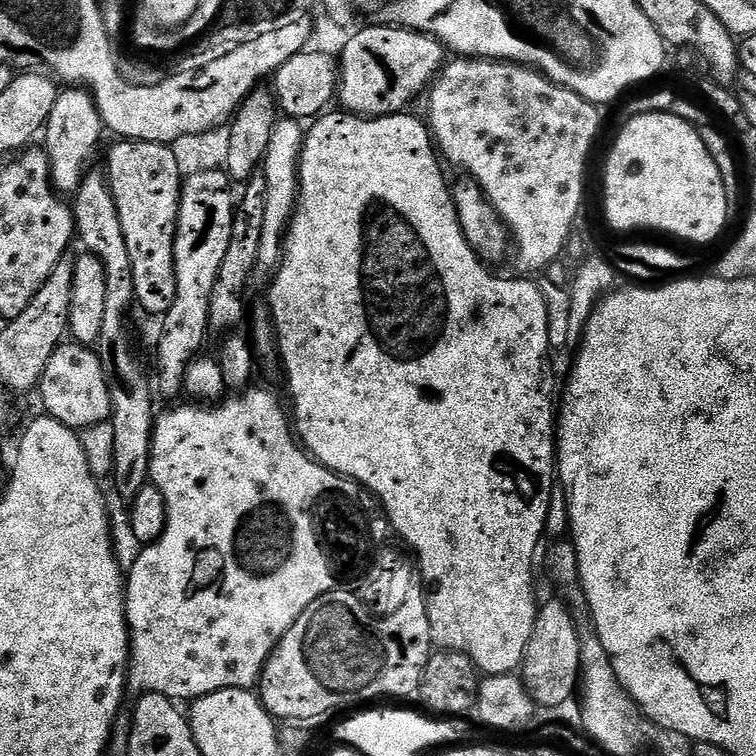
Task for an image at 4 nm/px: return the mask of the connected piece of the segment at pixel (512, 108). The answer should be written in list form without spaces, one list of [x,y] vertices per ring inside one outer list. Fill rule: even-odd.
[[[449,59],[427,93],[426,123],[439,155],[457,164],[464,171],[461,173],[480,187],[503,220],[514,252],[516,248],[516,264],[524,271],[521,273],[532,274],[528,272],[550,267],[563,254],[572,236],[572,227],[584,204],[584,171],[592,143],[600,132],[601,109],[526,65],[507,60]]]

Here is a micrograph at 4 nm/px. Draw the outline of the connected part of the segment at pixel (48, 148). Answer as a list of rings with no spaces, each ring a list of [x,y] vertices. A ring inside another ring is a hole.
[[[79,86],[65,87],[57,95],[54,110],[50,110],[50,118],[44,123],[42,133],[42,147],[48,155],[52,187],[57,193],[76,193],[80,179],[89,167],[88,159],[95,154],[103,136],[106,136],[106,129],[91,92]]]

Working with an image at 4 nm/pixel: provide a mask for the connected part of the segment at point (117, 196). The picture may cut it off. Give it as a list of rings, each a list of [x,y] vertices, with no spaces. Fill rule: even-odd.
[[[117,141],[108,154],[108,184],[118,208],[122,234],[129,251],[134,279],[135,303],[144,312],[163,314],[174,302],[177,280],[174,278],[173,238],[180,209],[182,177],[169,145]]]

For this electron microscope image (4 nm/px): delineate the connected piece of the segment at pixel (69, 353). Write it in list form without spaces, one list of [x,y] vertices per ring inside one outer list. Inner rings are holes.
[[[65,342],[50,354],[50,362],[46,362],[46,370],[40,376],[39,392],[43,411],[73,430],[107,421],[112,411],[99,355],[91,347],[75,342]]]

